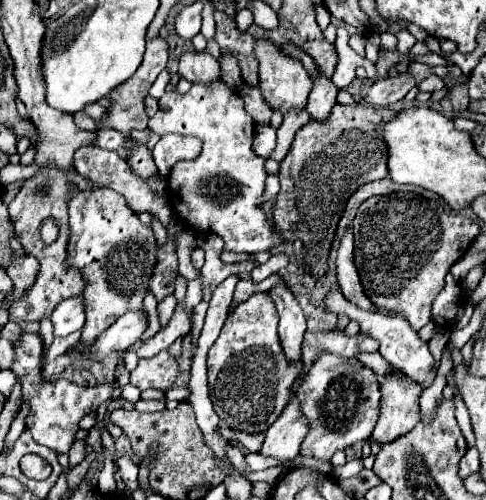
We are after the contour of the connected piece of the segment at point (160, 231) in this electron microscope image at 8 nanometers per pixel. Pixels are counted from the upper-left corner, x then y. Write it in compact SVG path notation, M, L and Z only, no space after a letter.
M153 215L153 222L152 222L152 230L154 232L158 249L161 248L165 242L167 237L166 228L161 224L156 216Z

